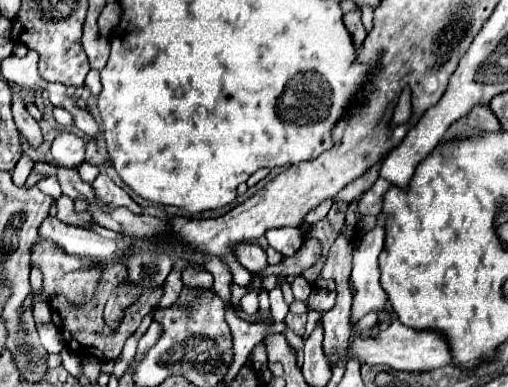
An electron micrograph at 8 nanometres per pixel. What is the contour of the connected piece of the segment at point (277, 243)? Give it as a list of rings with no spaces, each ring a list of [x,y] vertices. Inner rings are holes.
[[[282,227],[282,229],[270,229],[264,233],[266,241],[270,247],[274,247],[278,253],[282,253],[284,257],[290,257],[294,255],[302,243],[304,243],[304,237],[302,237],[302,229],[300,227]]]

